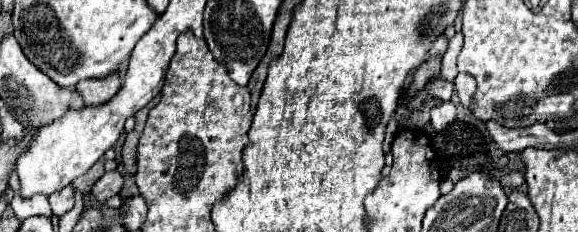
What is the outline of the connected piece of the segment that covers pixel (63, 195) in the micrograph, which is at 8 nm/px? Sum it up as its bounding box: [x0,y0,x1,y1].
[48,186,74,216]

